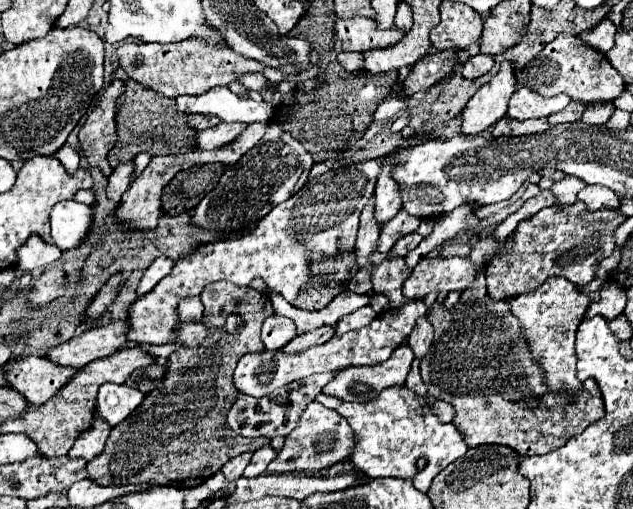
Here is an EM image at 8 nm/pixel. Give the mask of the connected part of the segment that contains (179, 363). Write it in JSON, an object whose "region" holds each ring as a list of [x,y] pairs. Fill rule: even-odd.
{"region":[[[227,281],[207,285],[201,293],[201,301],[205,305],[203,323],[209,327],[211,335],[197,347],[173,351],[167,359],[161,393],[145,395],[143,403],[123,419],[123,423],[111,429],[103,453],[87,465],[89,479],[95,479],[99,485],[113,485],[115,479],[119,485],[151,483],[187,489],[201,485],[203,479],[217,473],[231,457],[245,451],[257,451],[265,443],[271,443],[261,437],[239,437],[225,427],[225,415],[237,397],[233,369],[243,355],[265,351],[259,331],[267,313],[273,313],[271,301],[265,295],[253,293],[251,287],[235,287]],[[233,313],[243,315],[243,327],[233,331],[233,335],[227,335],[223,323],[225,317]]]}

